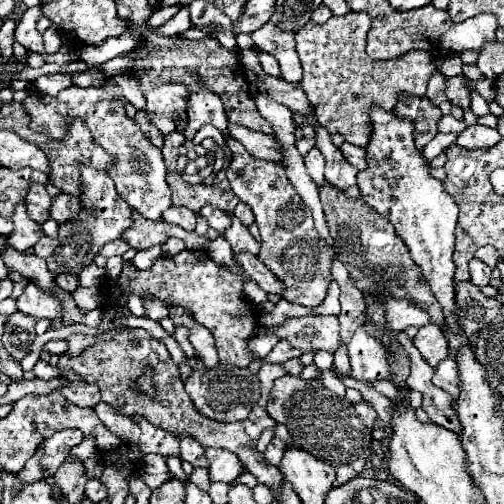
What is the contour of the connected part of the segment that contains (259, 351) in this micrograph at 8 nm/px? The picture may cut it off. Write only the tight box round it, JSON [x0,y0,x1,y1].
[248,330,278,358]

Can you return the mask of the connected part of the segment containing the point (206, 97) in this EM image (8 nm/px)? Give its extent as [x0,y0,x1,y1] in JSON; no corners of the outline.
[184,80,228,140]

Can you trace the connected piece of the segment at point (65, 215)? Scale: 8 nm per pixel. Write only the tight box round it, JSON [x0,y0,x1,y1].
[50,192,80,222]

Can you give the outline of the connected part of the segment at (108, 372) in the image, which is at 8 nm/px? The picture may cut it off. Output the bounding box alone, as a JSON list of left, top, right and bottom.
[58,328,284,492]

